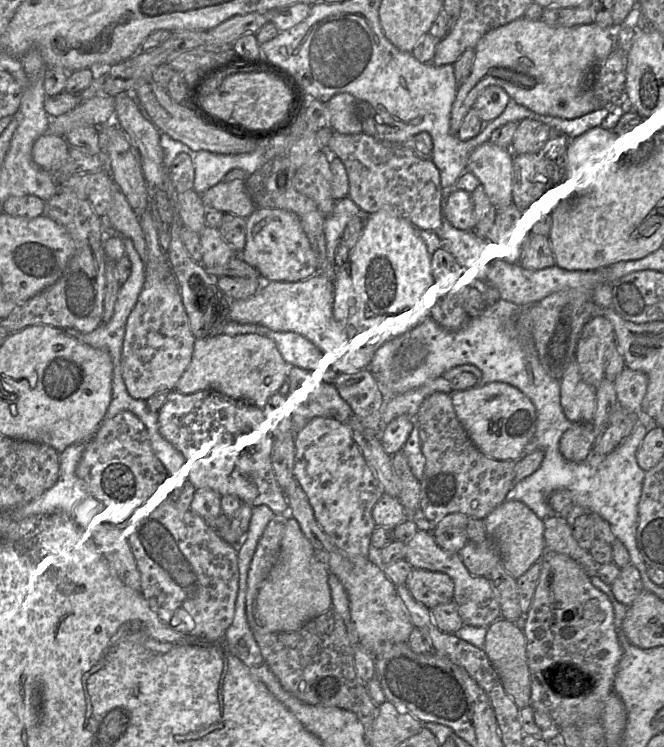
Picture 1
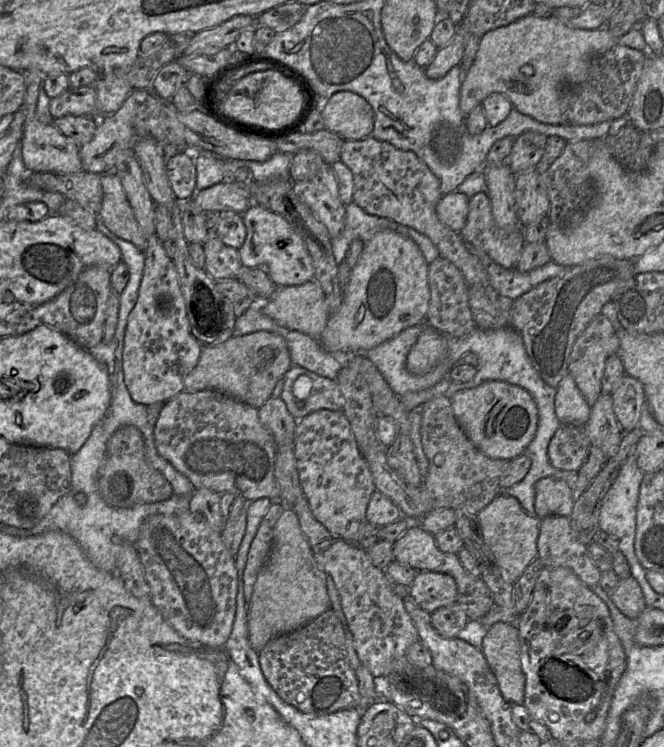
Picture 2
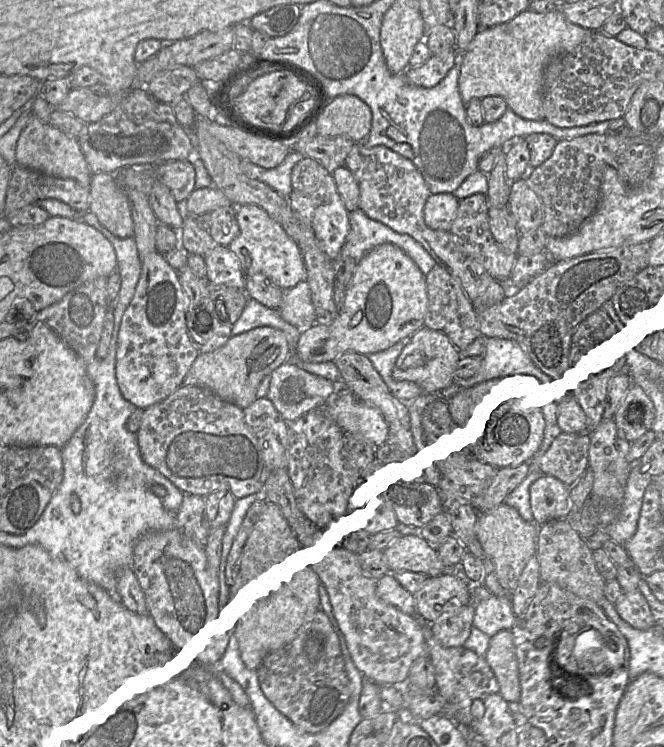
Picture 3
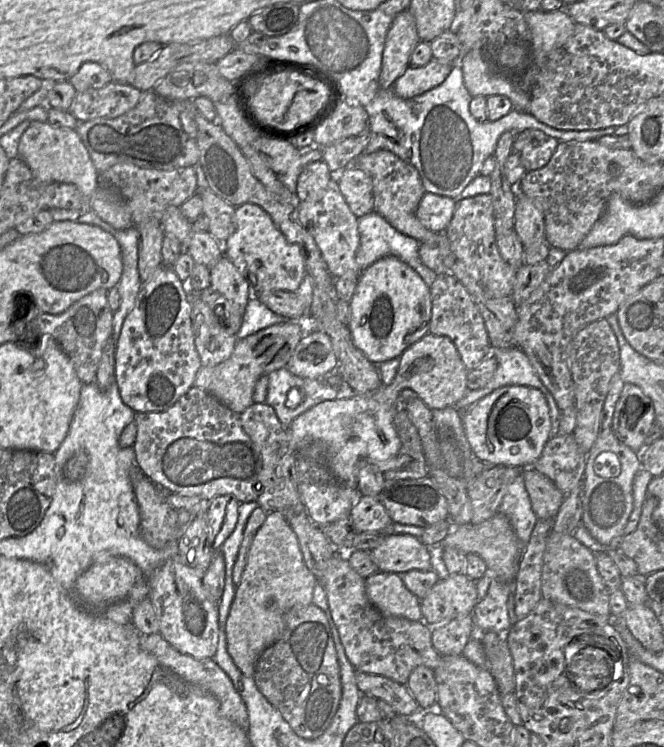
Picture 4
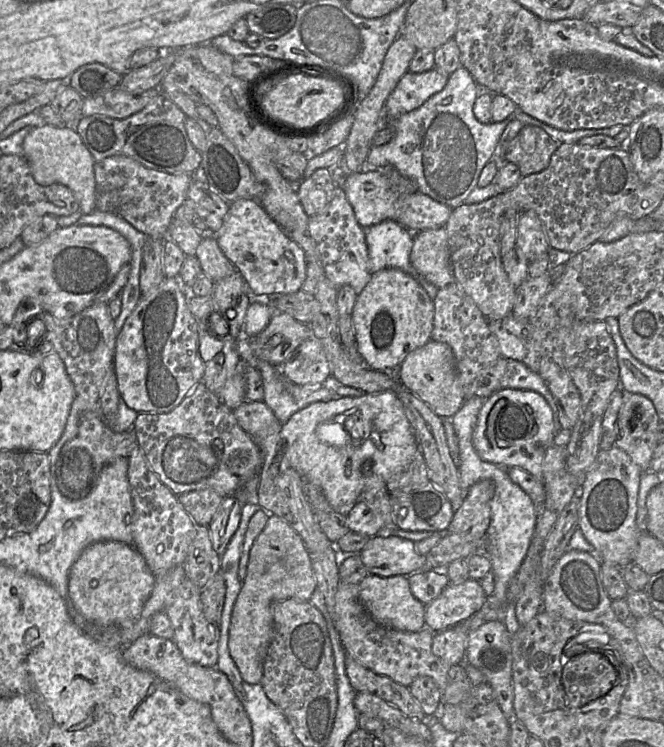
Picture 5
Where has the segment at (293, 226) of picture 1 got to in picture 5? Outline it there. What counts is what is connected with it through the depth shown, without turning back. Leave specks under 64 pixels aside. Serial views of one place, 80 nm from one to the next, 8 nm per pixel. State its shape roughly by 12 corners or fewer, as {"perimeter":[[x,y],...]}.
{"perimeter":[[258,200],[212,236],[256,299],[301,290],[304,250]]}

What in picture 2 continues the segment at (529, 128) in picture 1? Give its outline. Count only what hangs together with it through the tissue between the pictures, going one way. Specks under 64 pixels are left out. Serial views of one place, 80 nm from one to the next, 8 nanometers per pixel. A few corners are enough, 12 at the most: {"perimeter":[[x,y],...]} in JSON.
{"perimeter":[[532,131],[519,135],[507,157],[516,174],[534,168],[547,138]]}

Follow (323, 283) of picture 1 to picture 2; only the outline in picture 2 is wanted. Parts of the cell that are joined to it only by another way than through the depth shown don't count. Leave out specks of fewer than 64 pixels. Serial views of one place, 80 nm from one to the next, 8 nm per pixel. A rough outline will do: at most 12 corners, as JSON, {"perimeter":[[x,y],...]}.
{"perimeter":[[315,279],[277,286],[262,312],[318,340],[328,323]]}

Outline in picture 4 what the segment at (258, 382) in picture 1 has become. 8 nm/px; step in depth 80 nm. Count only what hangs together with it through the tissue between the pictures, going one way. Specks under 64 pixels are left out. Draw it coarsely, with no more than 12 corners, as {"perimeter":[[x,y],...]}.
{"perimeter":[[287,320],[237,340],[193,386],[241,414],[263,375],[286,367],[305,334]]}

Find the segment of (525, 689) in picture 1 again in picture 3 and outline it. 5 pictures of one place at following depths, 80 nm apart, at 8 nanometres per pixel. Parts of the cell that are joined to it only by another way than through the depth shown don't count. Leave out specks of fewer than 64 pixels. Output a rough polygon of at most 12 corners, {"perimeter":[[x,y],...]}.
{"perimeter":[[510,630],[490,637],[485,660],[502,697],[519,702],[518,662]]}

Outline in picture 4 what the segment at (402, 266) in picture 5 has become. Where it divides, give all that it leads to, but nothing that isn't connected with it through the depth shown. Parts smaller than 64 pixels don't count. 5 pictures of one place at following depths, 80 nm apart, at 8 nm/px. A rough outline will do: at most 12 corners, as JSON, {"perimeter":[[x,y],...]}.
{"perimeter":[[373,211],[358,218],[356,262],[385,256],[411,266],[430,287],[437,274],[419,256],[420,242]]}

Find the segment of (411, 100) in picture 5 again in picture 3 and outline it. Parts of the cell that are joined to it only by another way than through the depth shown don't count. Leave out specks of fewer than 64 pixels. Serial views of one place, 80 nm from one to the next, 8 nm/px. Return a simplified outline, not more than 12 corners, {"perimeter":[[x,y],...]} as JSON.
{"perimeter":[[456,49],[408,67],[407,80],[432,88],[455,66]]}

